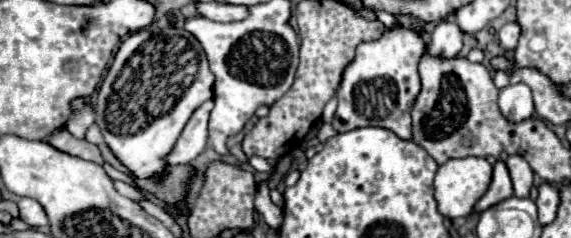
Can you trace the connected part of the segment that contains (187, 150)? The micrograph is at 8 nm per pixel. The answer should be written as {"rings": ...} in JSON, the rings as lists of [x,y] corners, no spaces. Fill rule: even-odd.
{"rings":[[[207,100],[193,112],[179,140],[175,142],[173,150],[165,156],[165,162],[169,166],[189,164],[193,158],[197,158],[203,152],[203,148],[207,146],[207,120],[211,110],[213,110],[213,100]]]}

